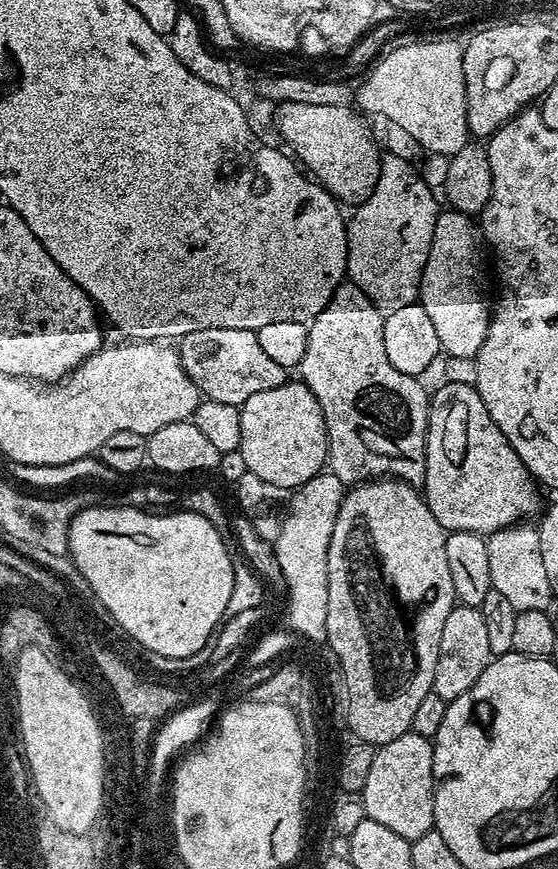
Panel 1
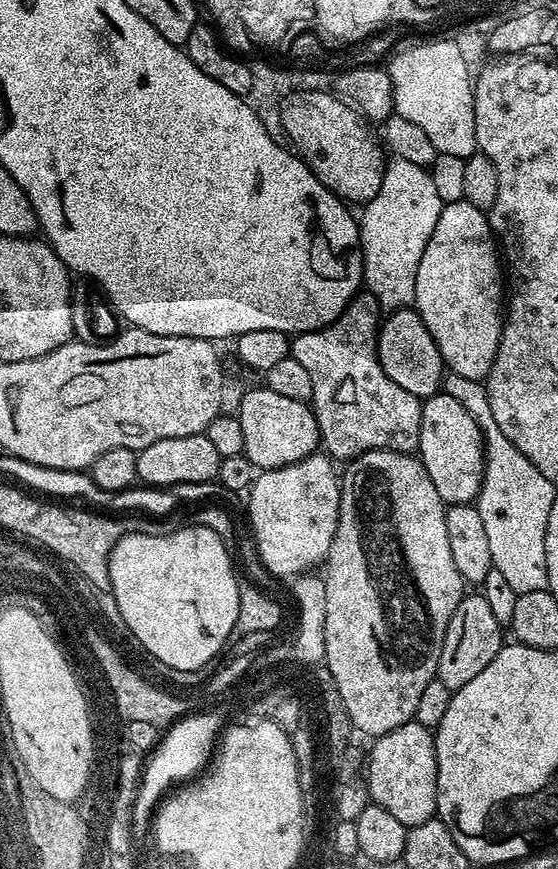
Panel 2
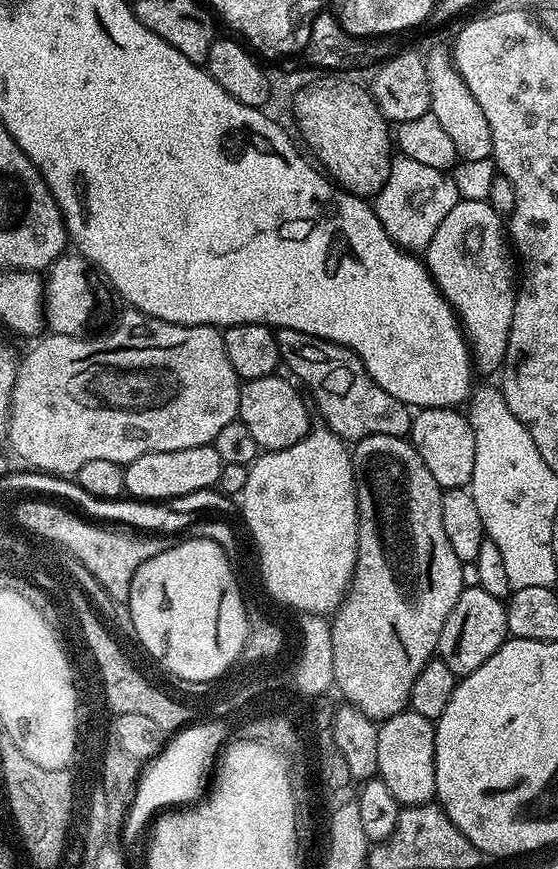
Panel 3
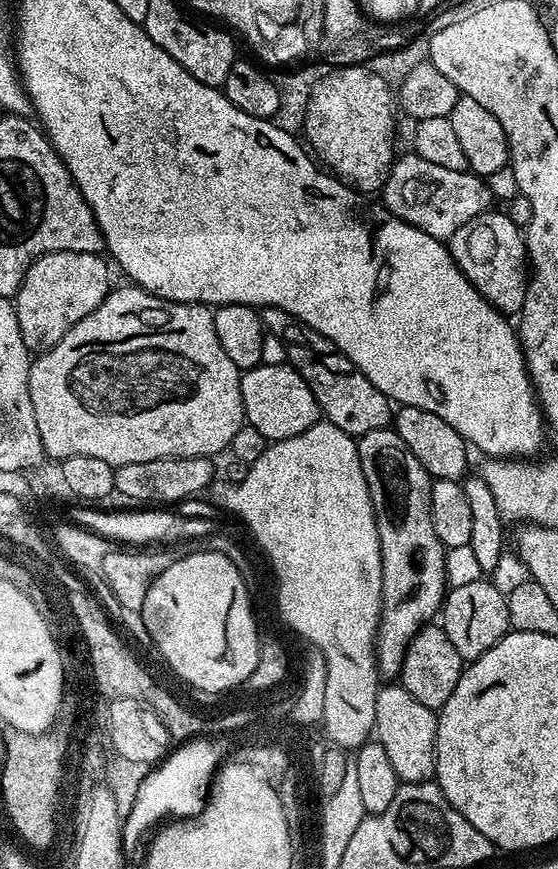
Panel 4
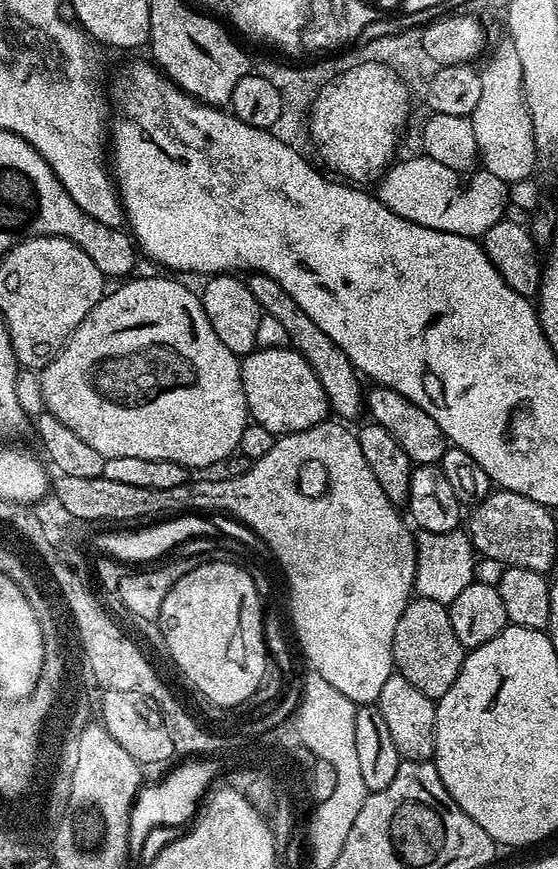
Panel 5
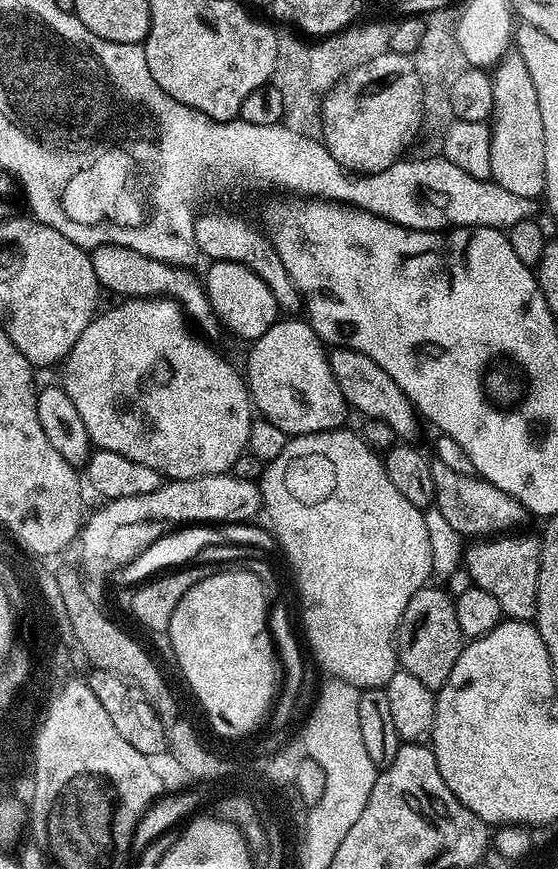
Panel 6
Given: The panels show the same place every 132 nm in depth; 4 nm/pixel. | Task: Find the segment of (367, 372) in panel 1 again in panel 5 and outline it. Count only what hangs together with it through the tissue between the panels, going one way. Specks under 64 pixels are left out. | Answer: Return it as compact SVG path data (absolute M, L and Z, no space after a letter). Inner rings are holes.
M254 272L247 277L246 283L250 294L254 294L261 313L267 319L269 316L280 323L281 330L288 335L287 343L297 352L301 352L306 362L310 362L314 374L318 374L318 382L322 382L322 390L328 399L329 409L335 415L337 412L341 416L337 417L344 422L352 422L348 420L354 419L359 412L363 413L366 408L366 388L365 385L360 385L361 377L356 367L346 358L346 354L342 354L342 350L334 346L334 342L330 342L330 338L326 338L326 334L322 334L322 330L318 330L318 326L314 326L310 318L306 318L306 310L302 310L302 306L298 306L298 302L294 302L294 298L290 298L290 294L286 294L286 290L282 290L282 286L274 282L274 278L261 272Z

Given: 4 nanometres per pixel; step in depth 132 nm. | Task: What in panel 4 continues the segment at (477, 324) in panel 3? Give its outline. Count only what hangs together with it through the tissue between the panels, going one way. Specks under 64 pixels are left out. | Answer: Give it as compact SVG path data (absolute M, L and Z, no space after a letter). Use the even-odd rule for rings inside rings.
M503 211L479 212L470 222L458 226L447 241L448 253L466 274L468 281L505 316L515 317L526 302L530 265L523 231Z

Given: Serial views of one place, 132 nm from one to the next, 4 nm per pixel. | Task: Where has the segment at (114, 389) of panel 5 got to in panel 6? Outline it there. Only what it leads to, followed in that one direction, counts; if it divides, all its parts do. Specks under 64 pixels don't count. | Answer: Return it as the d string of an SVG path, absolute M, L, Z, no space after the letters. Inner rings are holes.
M153 298L151 300L125 299L116 302L113 308L108 308L93 316L92 321L82 330L82 338L74 342L70 354L63 361L64 380L62 386L66 394L70 394L70 402L78 406L78 414L82 414L82 422L86 422L86 430L90 434L93 445L97 449L105 448L114 454L122 454L122 458L134 458L134 462L142 462L142 466L150 466L160 472L161 477L168 480L185 480L210 474L231 473L234 462L246 452L250 438L250 426L254 419L254 405L248 395L248 386L243 375L236 373L228 360L223 360L204 340L199 340L188 329L189 321L184 315L184 309L174 300Z

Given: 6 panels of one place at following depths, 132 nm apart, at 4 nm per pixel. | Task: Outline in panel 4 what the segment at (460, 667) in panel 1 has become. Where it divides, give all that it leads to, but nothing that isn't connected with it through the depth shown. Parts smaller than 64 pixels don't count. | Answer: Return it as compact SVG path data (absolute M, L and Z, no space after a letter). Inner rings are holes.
M481 578L466 586L452 588L442 605L442 627L446 638L454 642L454 650L466 662L478 659L510 631L508 627L508 598L492 585L491 579Z

